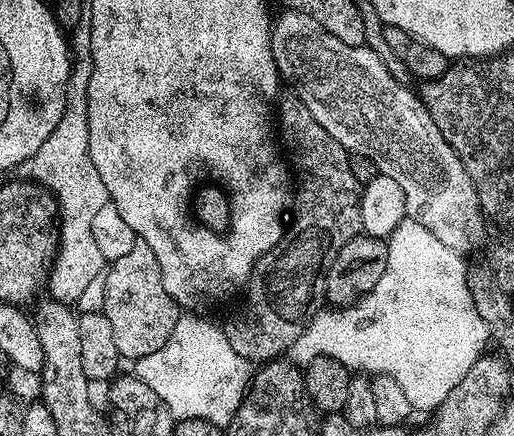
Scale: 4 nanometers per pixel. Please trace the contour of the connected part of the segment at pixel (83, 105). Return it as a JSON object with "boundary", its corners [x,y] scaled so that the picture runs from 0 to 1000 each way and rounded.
{"boundary":[[[165,9],[154,53],[142,62],[138,76],[140,115],[150,128],[142,144],[140,179],[134,183],[132,248],[105,305],[89,317],[74,339],[39,383],[41,401],[91,433],[109,456],[115,472],[115,567],[109,592],[93,631],[93,667],[99,686],[128,700],[154,695],[161,667],[175,649],[200,631],[206,601],[198,578],[183,557],[183,495],[214,461],[210,438],[185,388],[183,367],[173,344],[173,266],[169,204],[179,167],[179,16]]]}

